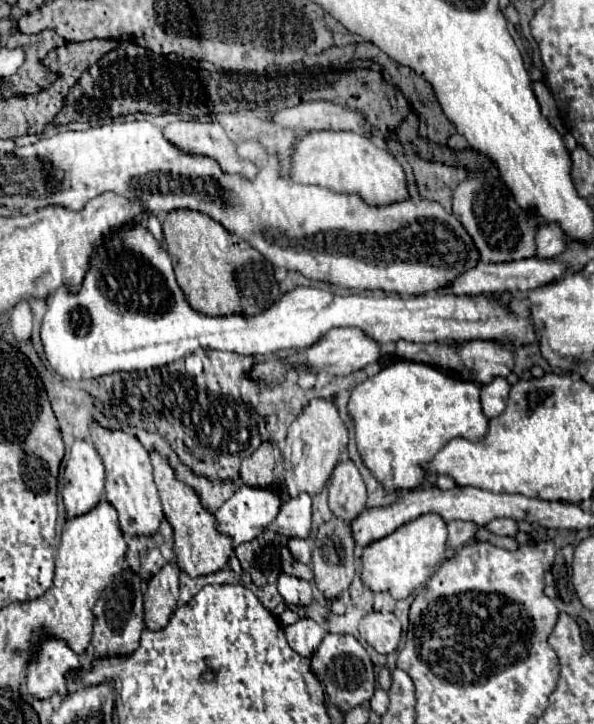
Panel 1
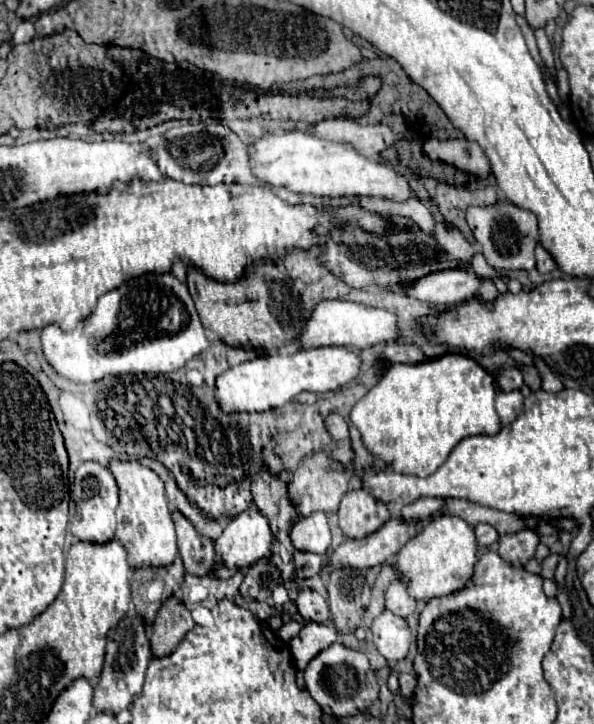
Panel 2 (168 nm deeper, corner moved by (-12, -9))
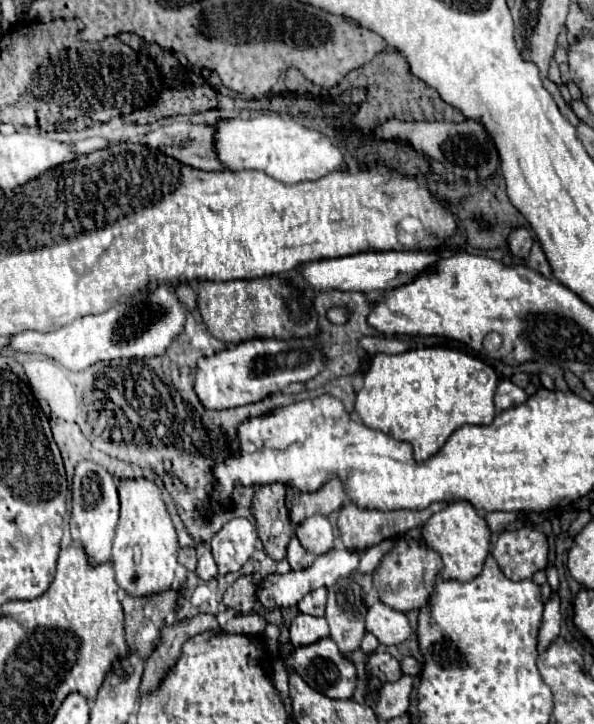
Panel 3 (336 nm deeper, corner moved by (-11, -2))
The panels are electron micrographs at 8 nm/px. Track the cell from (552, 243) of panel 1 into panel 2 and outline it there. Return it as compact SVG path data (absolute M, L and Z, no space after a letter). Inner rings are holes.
M540 244L536 246L536 268L542 272L542 274L550 274L556 270L556 260L552 258L552 254L542 248Z

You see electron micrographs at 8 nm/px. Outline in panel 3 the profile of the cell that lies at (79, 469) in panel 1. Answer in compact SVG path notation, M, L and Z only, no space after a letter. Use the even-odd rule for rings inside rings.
M93 461L79 463L75 467L73 477L73 507L69 525L71 525L71 537L85 549L89 565L101 565L109 561L117 521L119 521L119 497L115 479L101 465Z

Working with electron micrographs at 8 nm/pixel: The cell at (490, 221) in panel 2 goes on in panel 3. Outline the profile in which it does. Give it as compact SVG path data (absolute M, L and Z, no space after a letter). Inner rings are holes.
M525 227L515 229L515 231L509 235L509 249L511 249L513 255L517 255L517 257L521 257L521 259L527 259L531 245L533 245L533 237L531 237L531 233L529 233Z

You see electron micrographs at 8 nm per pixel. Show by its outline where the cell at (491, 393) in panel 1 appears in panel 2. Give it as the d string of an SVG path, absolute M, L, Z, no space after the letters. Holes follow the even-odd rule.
M518 390L498 392L496 394L496 412L502 420L502 426L508 426L522 414L522 394Z

